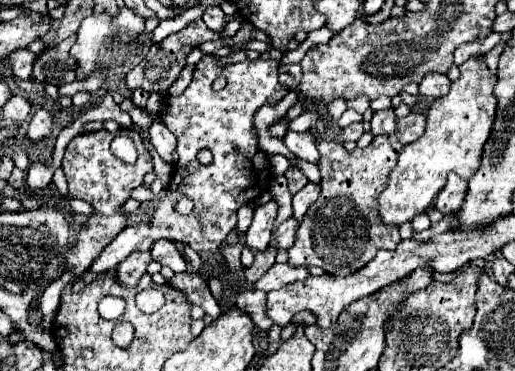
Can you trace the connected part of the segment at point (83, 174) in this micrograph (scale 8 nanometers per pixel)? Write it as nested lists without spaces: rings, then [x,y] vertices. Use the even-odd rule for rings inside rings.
[[[99,129],[95,133],[83,133],[83,135],[77,135],[75,139],[71,139],[69,147],[65,149],[63,169],[65,169],[65,177],[69,183],[71,197],[83,199],[93,207],[93,215],[89,217],[89,221],[85,223],[85,229],[77,237],[77,243],[71,245],[71,249],[67,251],[69,255],[65,257],[67,265],[75,269],[75,277],[77,277],[91,265],[91,261],[101,253],[101,249],[105,245],[109,245],[125,229],[127,215],[121,213],[119,207],[129,199],[129,193],[135,187],[143,185],[143,177],[153,171],[153,163],[151,163],[151,153],[143,147],[143,139],[137,131],[119,129],[117,133],[109,133],[107,129]],[[115,135],[127,135],[133,139],[133,143],[139,151],[139,159],[135,165],[127,165],[127,163],[119,161],[111,153],[109,143],[113,141]]]

